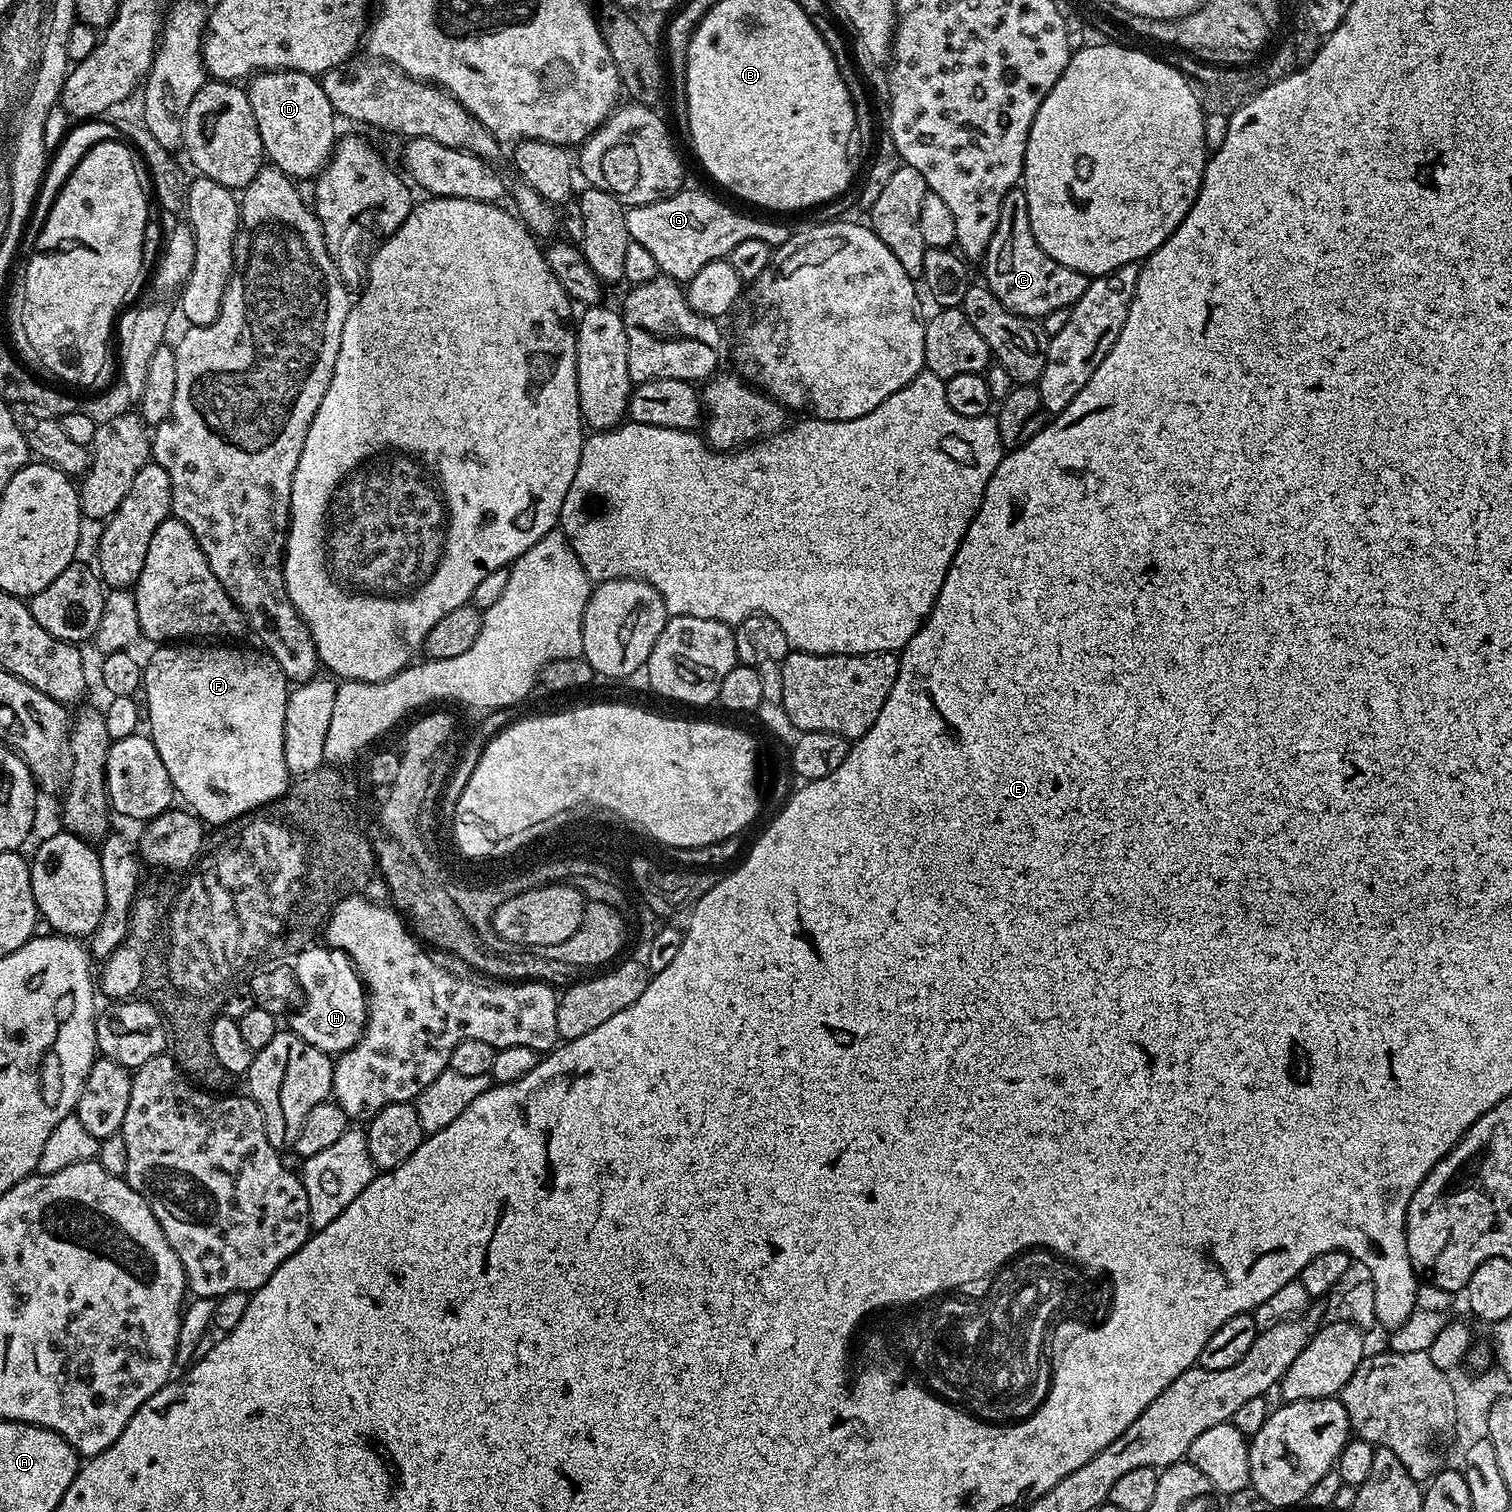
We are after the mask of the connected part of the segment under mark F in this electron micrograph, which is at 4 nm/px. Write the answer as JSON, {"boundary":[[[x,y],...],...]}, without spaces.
{"boundary":[[[192,642],[177,643],[175,646],[156,646],[148,656],[148,664],[142,668],[142,697],[146,705],[146,728],[152,737],[154,746],[158,750],[158,758],[166,766],[166,774],[170,774],[173,789],[185,800],[187,807],[196,813],[208,826],[223,826],[236,821],[248,812],[254,812],[271,804],[278,797],[283,796],[290,787],[290,773],[286,764],[286,750],[284,749],[284,723],[286,722],[287,700],[290,691],[288,676],[278,666],[273,656],[267,651],[255,652],[252,648],[195,648]]]}

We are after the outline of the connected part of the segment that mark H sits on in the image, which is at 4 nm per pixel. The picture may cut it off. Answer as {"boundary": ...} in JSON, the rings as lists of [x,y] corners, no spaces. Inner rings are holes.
{"boundary":[[[316,947],[306,948],[296,970],[302,1003],[291,1013],[290,1028],[318,1050],[329,1054],[349,1052],[364,1033],[364,1024],[368,1021],[368,997],[364,981],[356,972],[348,953],[341,948]]]}

